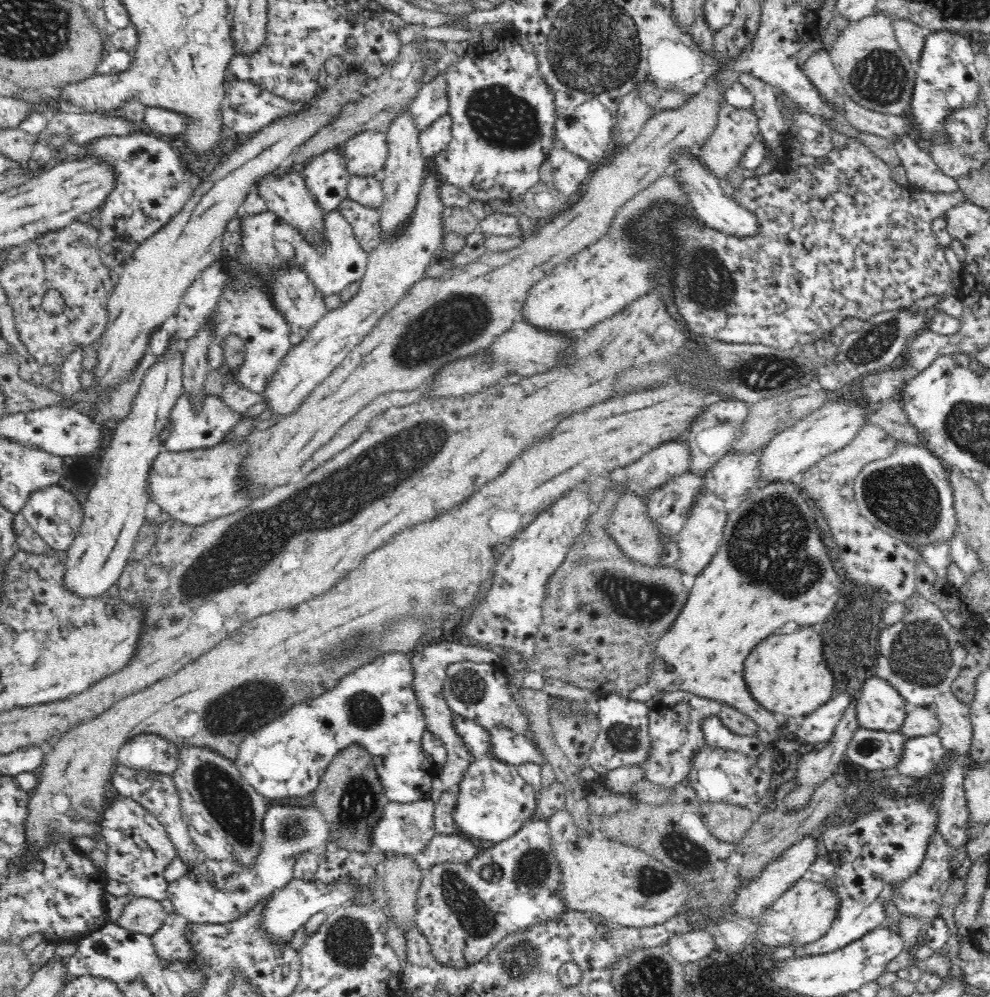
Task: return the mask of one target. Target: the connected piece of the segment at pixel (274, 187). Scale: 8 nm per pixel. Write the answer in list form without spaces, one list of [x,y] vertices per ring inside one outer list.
[[[292,171],[287,176],[278,179],[273,175],[266,175],[260,182],[260,194],[266,201],[270,211],[275,212],[284,222],[288,223],[298,234],[304,237],[306,243],[319,247],[325,243],[325,210],[318,204],[315,196],[307,189],[304,177],[300,171]]]

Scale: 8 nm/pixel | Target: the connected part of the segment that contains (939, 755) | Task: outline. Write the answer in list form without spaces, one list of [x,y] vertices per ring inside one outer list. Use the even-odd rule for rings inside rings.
[[[937,734],[909,738],[897,773],[915,779],[928,777],[946,764],[946,754],[947,750]]]

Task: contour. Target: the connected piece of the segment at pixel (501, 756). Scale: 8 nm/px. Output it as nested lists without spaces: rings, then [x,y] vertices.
[[[494,727],[490,733],[490,757],[496,761],[518,766],[520,764],[544,764],[545,756],[541,746],[532,737],[514,733],[506,727]]]

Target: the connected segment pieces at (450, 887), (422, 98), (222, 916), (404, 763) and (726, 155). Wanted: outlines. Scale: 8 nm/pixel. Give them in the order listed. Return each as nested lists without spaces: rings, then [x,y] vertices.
[[[530,818],[517,834],[496,843],[478,858],[464,863],[444,862],[425,872],[417,894],[414,923],[428,940],[435,959],[456,968],[476,964],[504,938],[516,932],[530,932],[537,924],[563,918],[567,905],[561,895],[562,869],[553,850],[547,822]]]
[[[444,72],[434,77],[429,83],[422,84],[408,110],[413,124],[418,129],[418,134],[432,126],[440,116],[447,114],[449,104]]]
[[[268,805],[264,818],[264,844],[256,858],[252,872],[247,872],[236,862],[206,860],[202,866],[188,869],[167,888],[168,898],[175,912],[196,924],[222,924],[246,914],[258,900],[264,900],[276,889],[284,888],[293,879],[297,859],[306,851],[329,842],[329,827],[322,814],[312,808],[289,808]]]
[[[386,654],[366,666],[358,667],[358,670],[343,676],[332,690],[310,699],[310,702],[304,701],[291,706],[288,712],[284,712],[270,724],[249,732],[240,744],[234,761],[241,777],[268,802],[302,799],[318,788],[319,778],[334,760],[334,756],[349,746],[360,745],[370,753],[389,802],[406,805],[430,798],[431,786],[440,766],[432,762],[422,748],[422,737],[427,731],[427,724],[416,698],[413,682],[414,671],[411,655],[408,654]]]
[[[724,102],[718,115],[718,124],[708,140],[694,152],[694,157],[710,171],[714,173],[716,180],[726,178],[726,175],[735,168],[749,146],[756,142],[755,138],[759,133],[758,118],[753,113],[753,109],[737,109]]]

